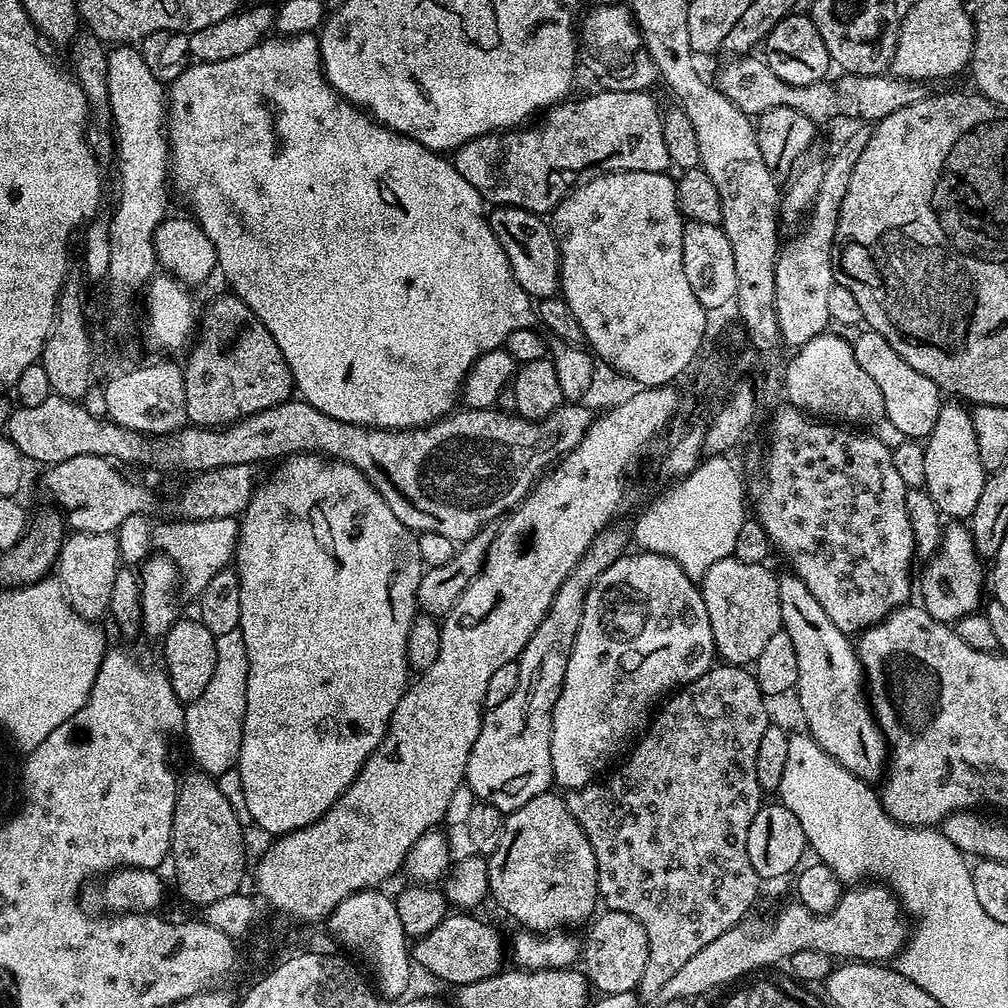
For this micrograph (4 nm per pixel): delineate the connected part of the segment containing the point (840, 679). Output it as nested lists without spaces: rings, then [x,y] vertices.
[[[794,574],[787,575],[779,577],[778,606],[782,606],[782,631],[790,634],[794,650],[798,653],[798,682],[794,689],[794,697],[796,696],[797,702],[800,703],[804,724],[808,727],[805,728],[807,735],[812,736],[814,742],[818,742],[818,746],[822,746],[822,750],[830,754],[830,758],[837,760],[859,780],[879,781],[885,775],[890,749],[876,722],[876,717],[872,715],[870,701],[866,695],[864,669],[860,667],[860,657],[850,643],[849,633],[838,630],[838,626],[834,626],[834,622],[826,618],[826,610],[822,610],[818,598],[810,594],[802,578]]]

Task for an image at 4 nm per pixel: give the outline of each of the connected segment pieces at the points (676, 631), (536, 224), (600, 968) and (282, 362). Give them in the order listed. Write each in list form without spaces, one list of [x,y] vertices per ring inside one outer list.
[[[636,550],[633,556],[631,554],[619,556],[597,578],[592,589],[586,594],[586,602],[582,610],[582,626],[578,626],[578,638],[574,638],[574,650],[570,650],[570,662],[566,662],[566,678],[562,682],[562,690],[558,694],[556,705],[554,706],[554,714],[552,715],[550,758],[552,759],[552,774],[555,783],[557,785],[561,784],[564,790],[581,788],[582,786],[593,783],[609,767],[607,764],[620,751],[623,753],[645,731],[653,709],[673,690],[679,690],[685,684],[702,678],[702,674],[706,674],[714,667],[714,661],[716,659],[714,630],[710,630],[710,614],[706,614],[706,602],[702,598],[697,581],[691,580],[682,570],[682,566],[678,566],[678,562],[674,562],[669,556],[645,552],[643,550]]]
[[[499,206],[493,207],[487,218],[490,230],[494,230],[494,238],[498,238],[498,246],[506,250],[506,258],[518,286],[522,286],[522,290],[526,290],[532,298],[557,295],[560,286],[560,247],[556,244],[551,223],[543,215],[524,208]]]
[[[611,910],[601,911],[587,928],[588,937],[585,935],[582,940],[582,968],[591,987],[606,996],[636,992],[648,961],[646,930],[630,914]]]
[[[234,294],[227,295],[210,301],[202,308],[194,343],[186,352],[188,361],[183,361],[182,364],[187,423],[200,428],[218,429],[229,425],[244,416],[278,406],[294,392],[290,366],[286,366],[286,358],[282,358],[282,350],[278,350],[278,342],[270,338],[270,330],[262,326],[262,322],[252,313],[250,306],[246,306],[246,302],[239,300]]]

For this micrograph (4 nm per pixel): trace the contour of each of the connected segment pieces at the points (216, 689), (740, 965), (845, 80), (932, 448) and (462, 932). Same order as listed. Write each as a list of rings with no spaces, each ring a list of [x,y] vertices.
[[[239,630],[230,634],[216,637],[216,653],[214,654],[214,674],[210,678],[206,690],[194,698],[184,709],[184,731],[188,736],[188,752],[199,771],[213,777],[220,778],[223,772],[237,767],[242,750],[242,734],[244,733],[244,719],[246,718],[246,678],[250,674],[250,662],[246,658],[246,642],[242,642]]]
[[[864,882],[859,886],[849,887],[841,895],[838,906],[834,906],[834,910],[821,916],[806,910],[806,906],[802,906],[799,902],[792,902],[786,905],[773,918],[772,924],[766,925],[761,932],[751,932],[746,926],[747,923],[741,922],[726,930],[726,934],[714,938],[710,946],[702,946],[702,950],[698,950],[694,958],[689,958],[686,966],[682,966],[682,970],[678,970],[678,974],[674,974],[674,978],[670,978],[666,986],[662,986],[659,999],[687,1001],[687,996],[700,996],[711,988],[720,988],[723,984],[728,984],[731,980],[754,971],[755,968],[764,968],[767,964],[778,963],[779,960],[788,962],[791,956],[798,954],[799,951],[820,951],[831,958],[841,956],[839,959],[844,962],[888,962],[904,947],[906,928],[904,932],[903,919],[905,920],[905,917],[902,915],[899,899],[880,882]]]
[[[745,54],[739,58],[729,59],[729,64],[720,68],[714,77],[714,83],[738,110],[750,117],[757,117],[766,110],[778,106],[786,106],[806,114],[818,126],[824,126],[827,120],[836,120],[839,116],[849,116],[852,122],[878,122],[894,110],[902,110],[902,106],[914,106],[914,102],[923,100],[926,95],[925,85],[918,80],[903,80],[901,76],[881,74],[878,76],[859,76],[858,74],[840,74],[831,84],[825,78],[808,86],[794,86],[790,82],[782,82],[774,70],[770,70],[763,58],[756,54]]]
[[[941,403],[938,422],[934,422],[934,430],[930,430],[923,441],[926,458],[923,489],[930,494],[941,514],[953,521],[964,522],[971,516],[974,506],[978,506],[986,473],[982,458],[978,458],[978,440],[974,438],[971,411],[963,403],[952,403],[956,404]]]
[[[449,914],[445,920],[438,922],[430,934],[419,937],[411,945],[410,955],[417,969],[425,968],[432,976],[437,976],[444,984],[455,986],[466,982],[482,982],[482,978],[490,978],[494,973],[501,971],[505,967],[506,960],[506,940],[500,937],[500,932],[492,924],[487,924],[484,920],[472,916],[476,914]]]

